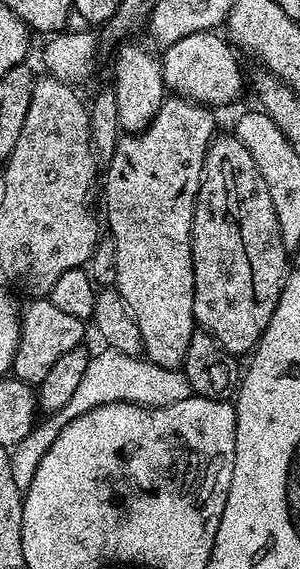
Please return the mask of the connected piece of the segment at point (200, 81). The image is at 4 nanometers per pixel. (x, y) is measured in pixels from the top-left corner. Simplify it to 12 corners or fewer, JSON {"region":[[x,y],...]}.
{"region":[[221,33],[168,48],[171,95],[207,108],[242,90]]}

